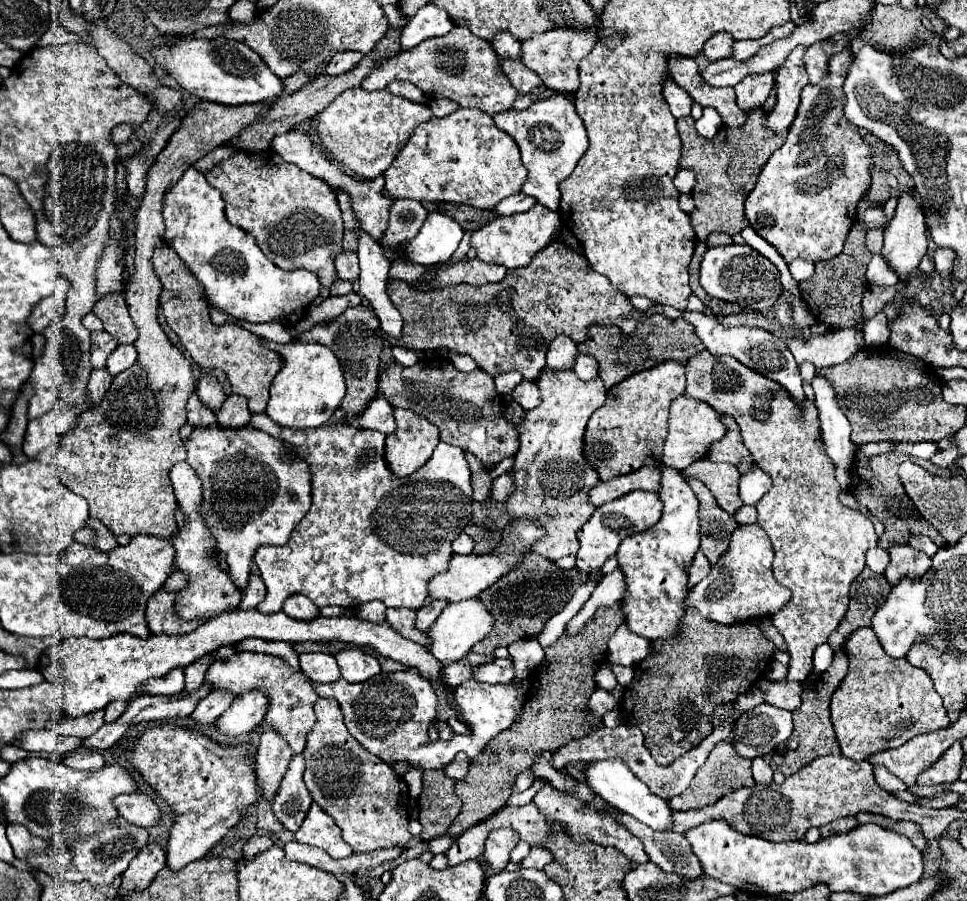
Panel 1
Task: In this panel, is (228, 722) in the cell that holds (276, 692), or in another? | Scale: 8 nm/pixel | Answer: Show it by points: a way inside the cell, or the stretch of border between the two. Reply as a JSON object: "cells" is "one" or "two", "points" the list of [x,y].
{"cells":"two","points":[[234,698],[241,697],[242,694],[254,690],[262,691],[267,696],[267,712],[261,723],[248,735]]}

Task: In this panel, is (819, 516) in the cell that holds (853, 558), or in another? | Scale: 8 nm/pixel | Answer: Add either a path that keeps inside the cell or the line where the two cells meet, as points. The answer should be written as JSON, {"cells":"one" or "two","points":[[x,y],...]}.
{"cells":"one","points":[[836,538]]}

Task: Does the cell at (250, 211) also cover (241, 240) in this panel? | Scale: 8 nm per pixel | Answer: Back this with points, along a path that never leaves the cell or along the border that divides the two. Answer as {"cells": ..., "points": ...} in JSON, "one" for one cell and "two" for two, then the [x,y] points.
{"cells":"two","points":[[218,189],[221,192],[223,201],[226,203],[225,213],[227,219],[233,225],[253,235],[261,251],[274,263]]}

